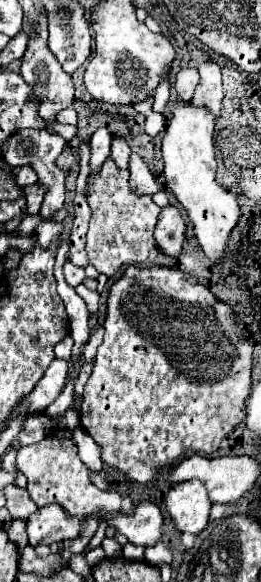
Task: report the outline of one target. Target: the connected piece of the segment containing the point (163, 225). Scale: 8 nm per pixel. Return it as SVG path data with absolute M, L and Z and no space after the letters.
M164 206L160 210L158 224L154 230L156 246L170 256L178 256L184 244L184 232L186 232L186 224L182 212L176 206Z

